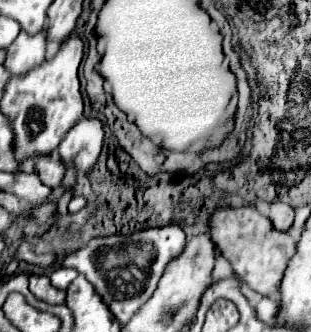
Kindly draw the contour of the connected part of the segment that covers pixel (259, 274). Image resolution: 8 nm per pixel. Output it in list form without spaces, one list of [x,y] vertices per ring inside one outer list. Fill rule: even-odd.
[[[253,206],[221,208],[211,218],[209,228],[219,252],[233,264],[239,280],[249,284],[261,296],[275,296],[279,292],[287,260],[295,254],[295,240],[287,232],[275,230],[271,220],[259,214]]]

